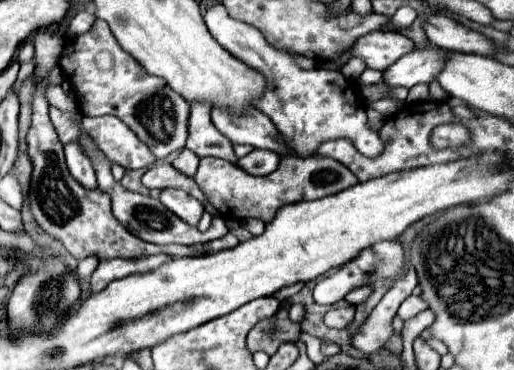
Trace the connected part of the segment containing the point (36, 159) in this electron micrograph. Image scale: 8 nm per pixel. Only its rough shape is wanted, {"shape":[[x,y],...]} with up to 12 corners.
{"shape":[[44,88],[34,92],[30,208],[74,258],[204,256],[234,248],[158,246],[114,218],[108,194],[64,162]]}

